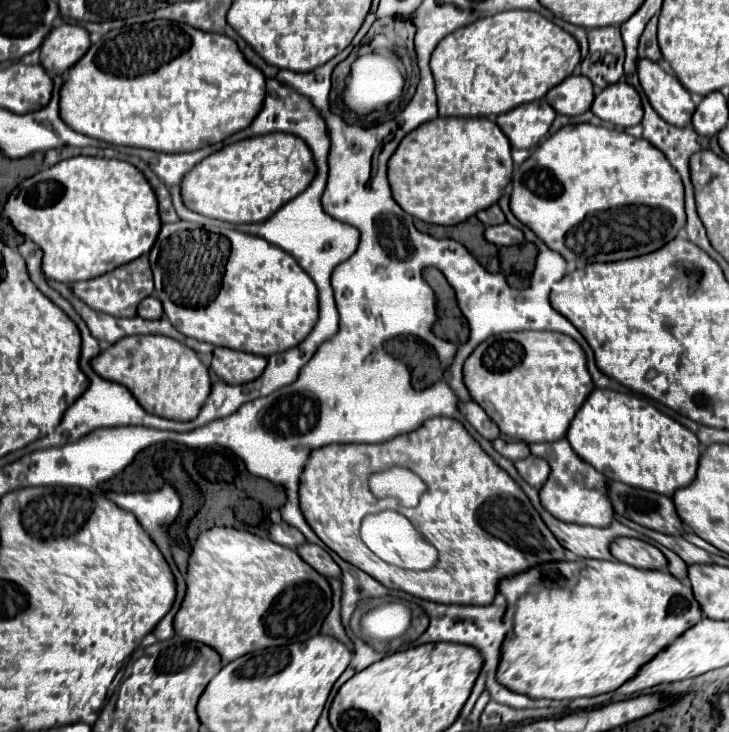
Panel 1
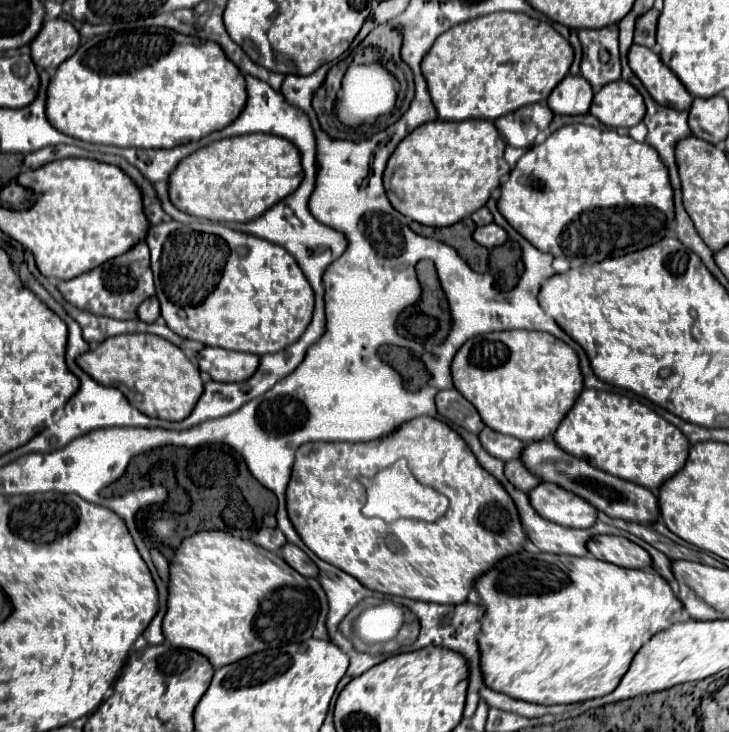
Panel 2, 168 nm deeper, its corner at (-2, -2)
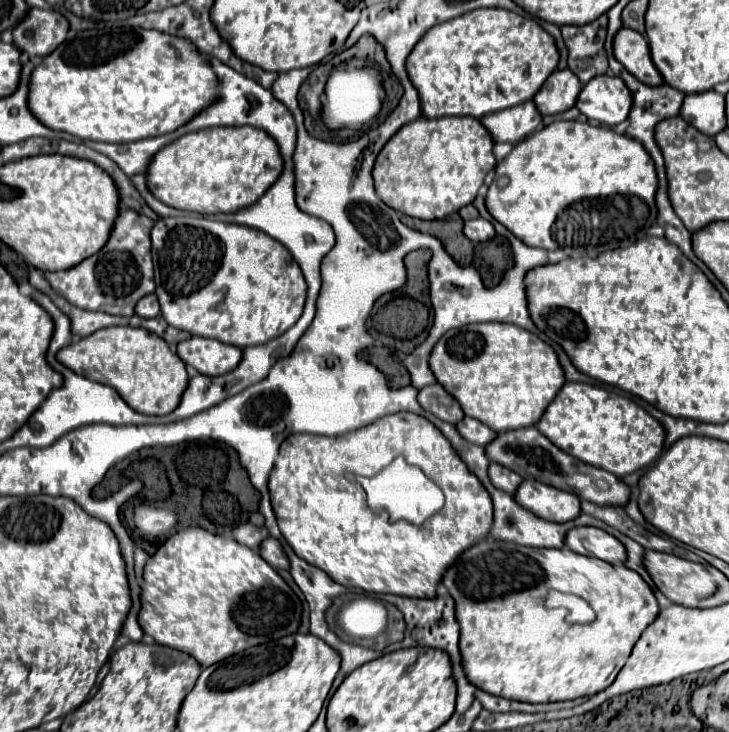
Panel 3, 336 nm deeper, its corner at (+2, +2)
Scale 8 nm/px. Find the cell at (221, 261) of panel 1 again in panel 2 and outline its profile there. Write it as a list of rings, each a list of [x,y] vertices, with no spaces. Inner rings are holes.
[[[172,220],[172,222],[166,222],[166,224],[150,226],[146,244],[148,244],[150,254],[152,254],[152,272],[154,272],[154,282],[156,282],[156,298],[160,300],[160,306],[162,306],[162,318],[166,320],[168,328],[170,328],[172,332],[180,334],[182,338],[202,342],[204,346],[214,346],[214,344],[216,344],[218,348],[238,350],[238,352],[250,352],[250,354],[264,356],[264,354],[280,352],[280,350],[284,350],[286,346],[294,344],[294,342],[304,334],[304,330],[308,328],[308,324],[310,324],[310,320],[312,320],[312,312],[314,312],[314,290],[312,290],[312,286],[308,284],[308,280],[306,280],[306,276],[302,274],[302,270],[300,270],[300,266],[296,264],[296,260],[294,260],[284,248],[280,248],[280,246],[276,246],[276,244],[270,244],[268,240],[256,238],[256,236],[252,236],[252,234],[236,232],[236,230],[230,230],[230,228],[220,226],[220,224],[214,224],[214,222],[190,222],[190,224],[180,224],[180,222]],[[238,248],[246,248],[248,252],[246,252],[246,254],[240,254]],[[228,346],[238,346],[238,348],[228,348]]]

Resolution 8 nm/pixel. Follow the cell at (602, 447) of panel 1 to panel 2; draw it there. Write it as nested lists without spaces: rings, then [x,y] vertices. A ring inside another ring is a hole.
[[[586,388],[578,396],[576,404],[558,426],[554,440],[564,452],[586,460],[590,466],[636,482],[648,490],[658,490],[668,478],[678,474],[690,452],[688,438],[646,404],[624,394],[592,388]]]

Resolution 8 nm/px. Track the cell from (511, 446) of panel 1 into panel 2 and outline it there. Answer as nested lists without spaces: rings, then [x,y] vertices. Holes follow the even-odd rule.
[[[484,428],[480,432],[480,442],[486,448],[486,452],[490,452],[494,458],[500,458],[504,462],[520,458],[522,450],[524,450],[524,442],[512,436],[504,436],[500,432],[494,432],[490,428]]]

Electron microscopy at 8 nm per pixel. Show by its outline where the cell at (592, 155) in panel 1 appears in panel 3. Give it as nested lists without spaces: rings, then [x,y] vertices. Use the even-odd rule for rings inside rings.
[[[552,122],[518,142],[512,152],[496,164],[496,178],[488,186],[486,208],[494,220],[504,224],[518,240],[544,250],[562,250],[568,258],[596,258],[598,254],[638,240],[656,224],[656,170],[640,142],[616,134],[606,126],[582,122]]]

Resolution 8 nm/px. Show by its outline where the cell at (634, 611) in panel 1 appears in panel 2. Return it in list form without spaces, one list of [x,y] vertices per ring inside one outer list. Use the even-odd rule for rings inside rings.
[[[524,550],[504,558],[496,568],[480,576],[474,590],[486,606],[480,632],[484,684],[534,704],[572,704],[614,692],[636,652],[654,634],[666,630],[672,616],[682,610],[680,598],[662,576],[620,568],[592,556],[576,558]]]

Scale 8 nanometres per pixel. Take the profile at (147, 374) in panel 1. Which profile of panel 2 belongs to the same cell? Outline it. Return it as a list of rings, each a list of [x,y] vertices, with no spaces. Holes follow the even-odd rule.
[[[122,334],[104,340],[96,350],[82,354],[78,366],[98,384],[120,388],[134,408],[162,420],[184,420],[204,392],[200,370],[172,342],[152,334]]]

